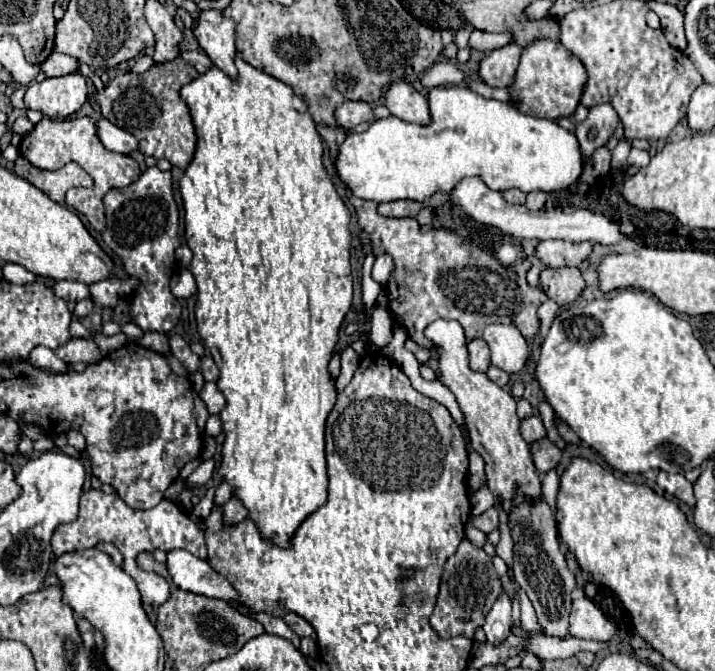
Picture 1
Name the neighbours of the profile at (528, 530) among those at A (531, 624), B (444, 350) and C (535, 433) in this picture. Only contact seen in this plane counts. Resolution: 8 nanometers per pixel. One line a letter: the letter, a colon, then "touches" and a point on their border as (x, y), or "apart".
A: touches (534, 609)
B: touches (523, 494)
C: apart

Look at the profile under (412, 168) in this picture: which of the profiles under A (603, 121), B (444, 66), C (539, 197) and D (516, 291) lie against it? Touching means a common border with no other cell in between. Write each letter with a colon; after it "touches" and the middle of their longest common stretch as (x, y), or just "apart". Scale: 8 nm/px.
A: touches (579, 146)
B: touches (443, 85)
C: touches (539, 190)
D: touches (362, 198)

